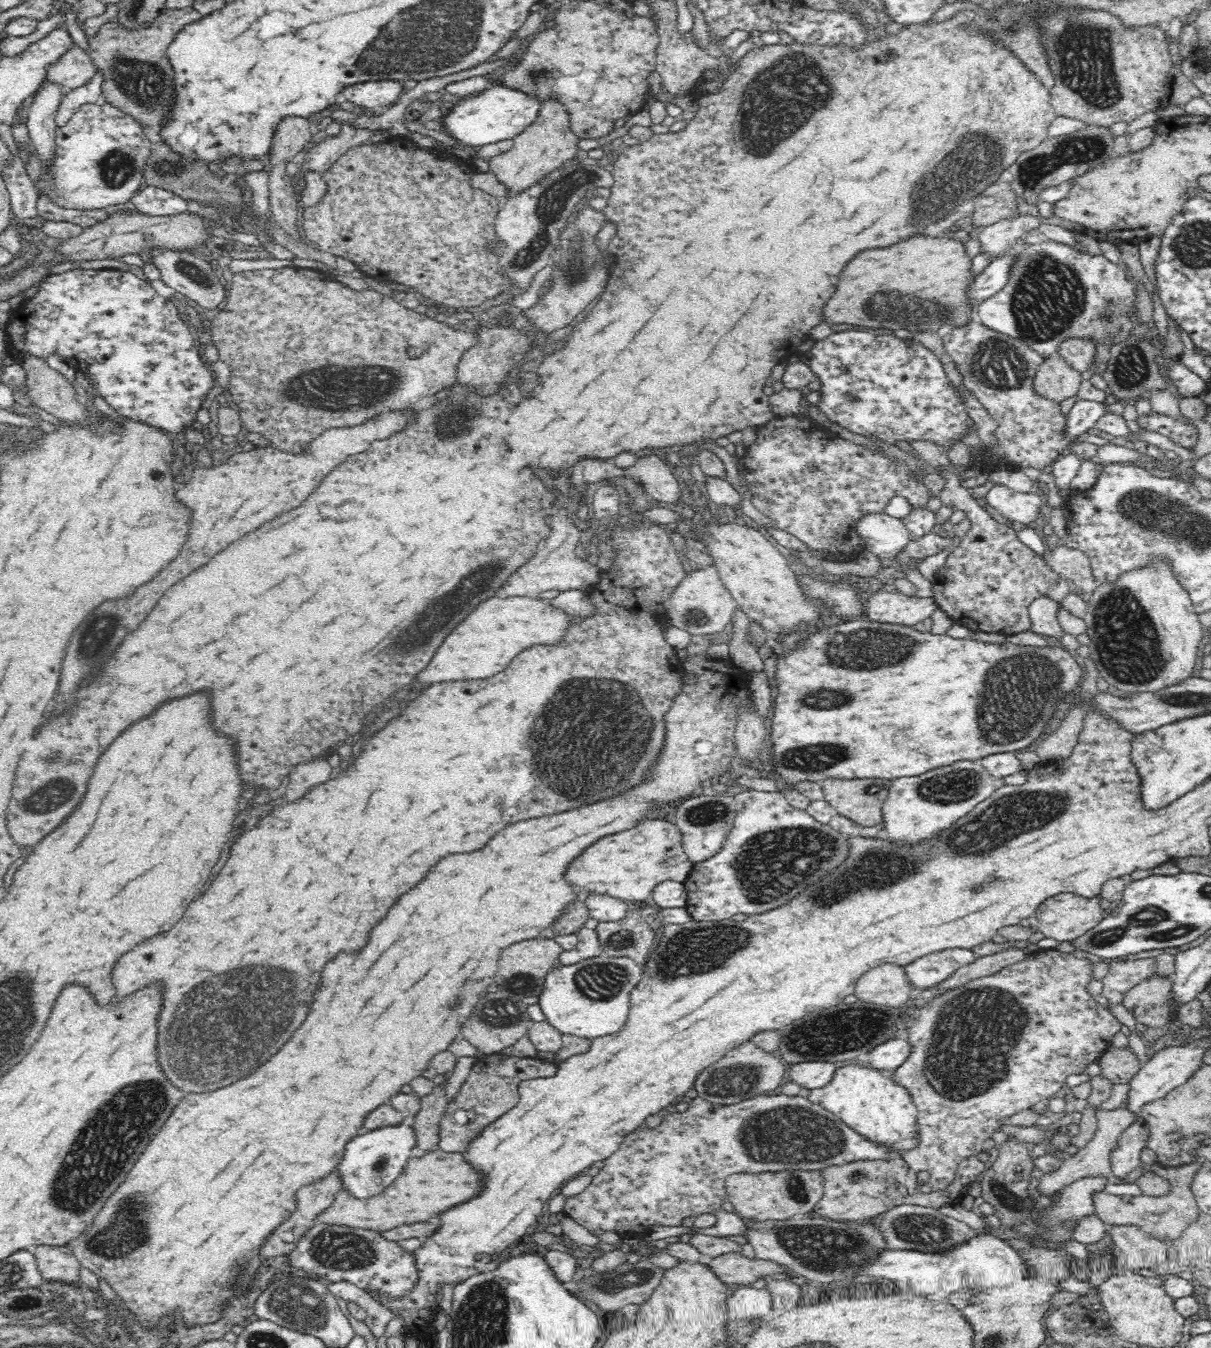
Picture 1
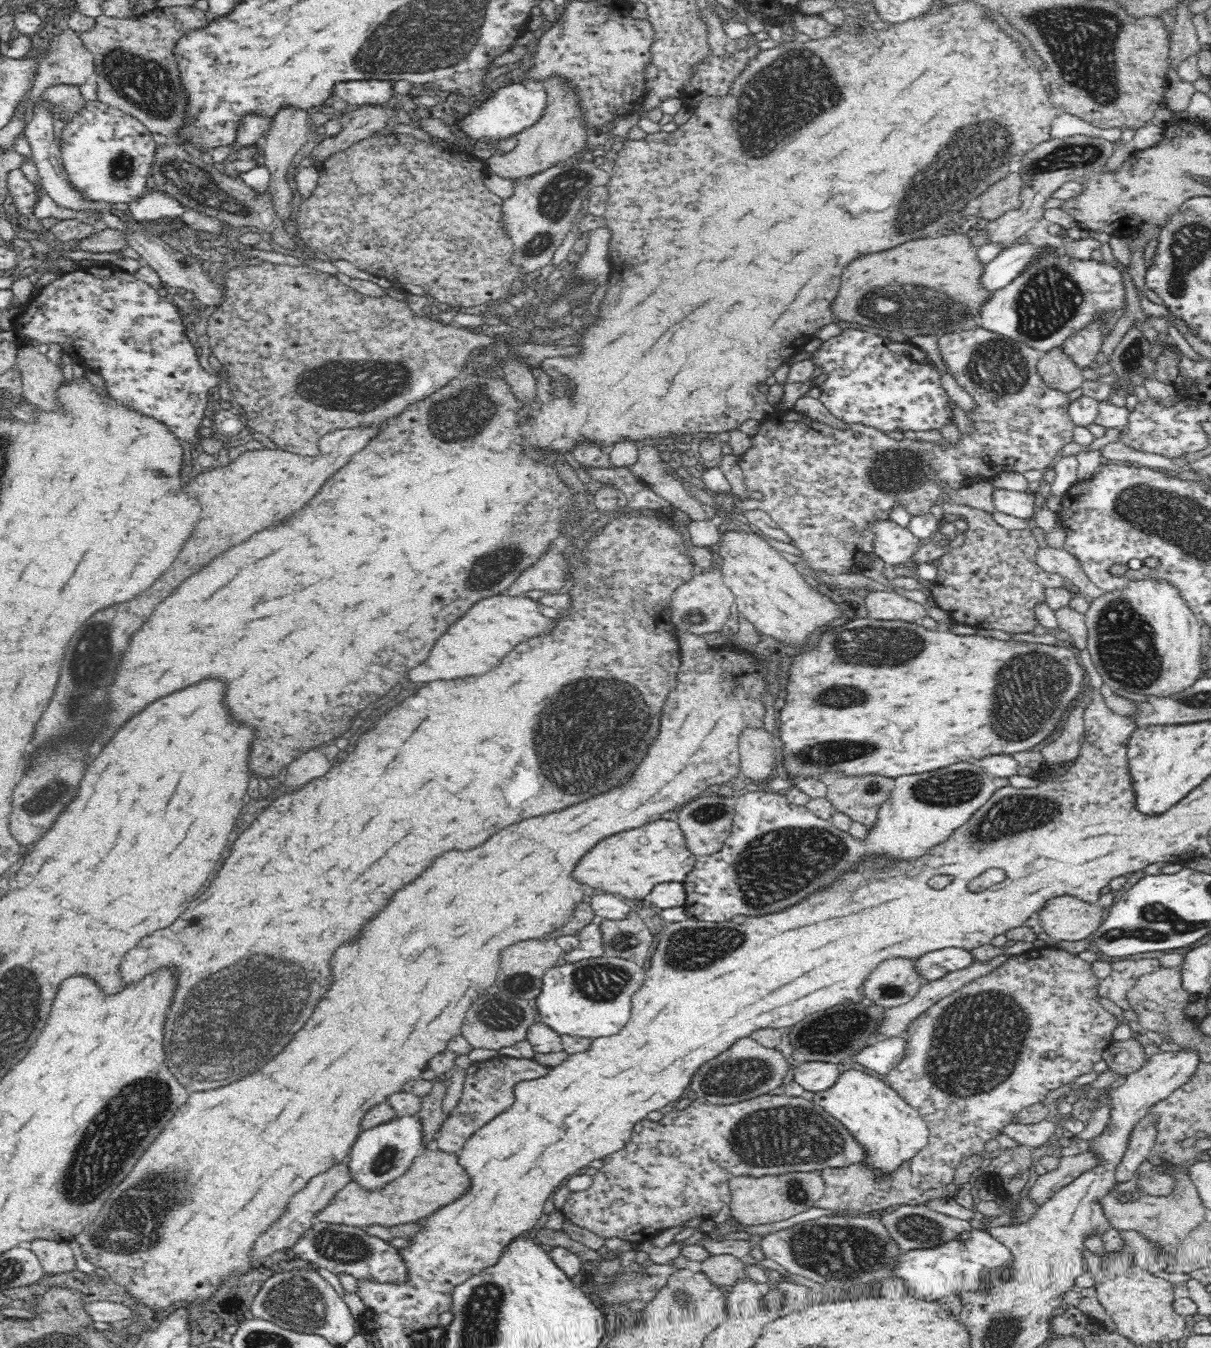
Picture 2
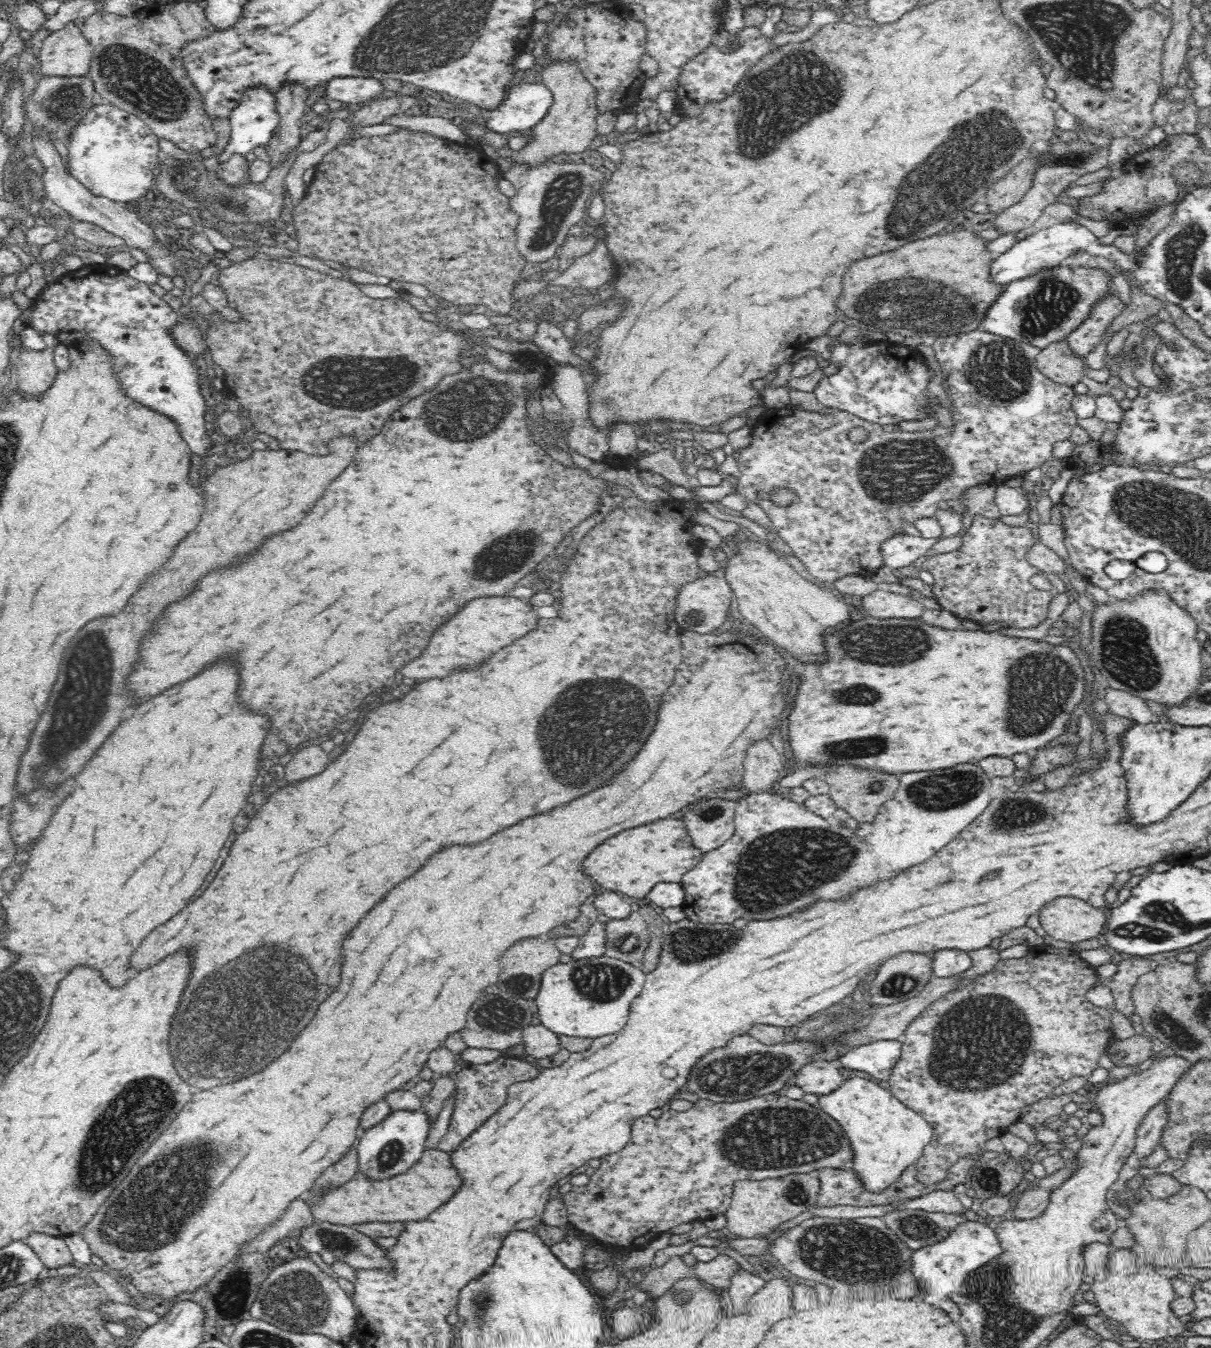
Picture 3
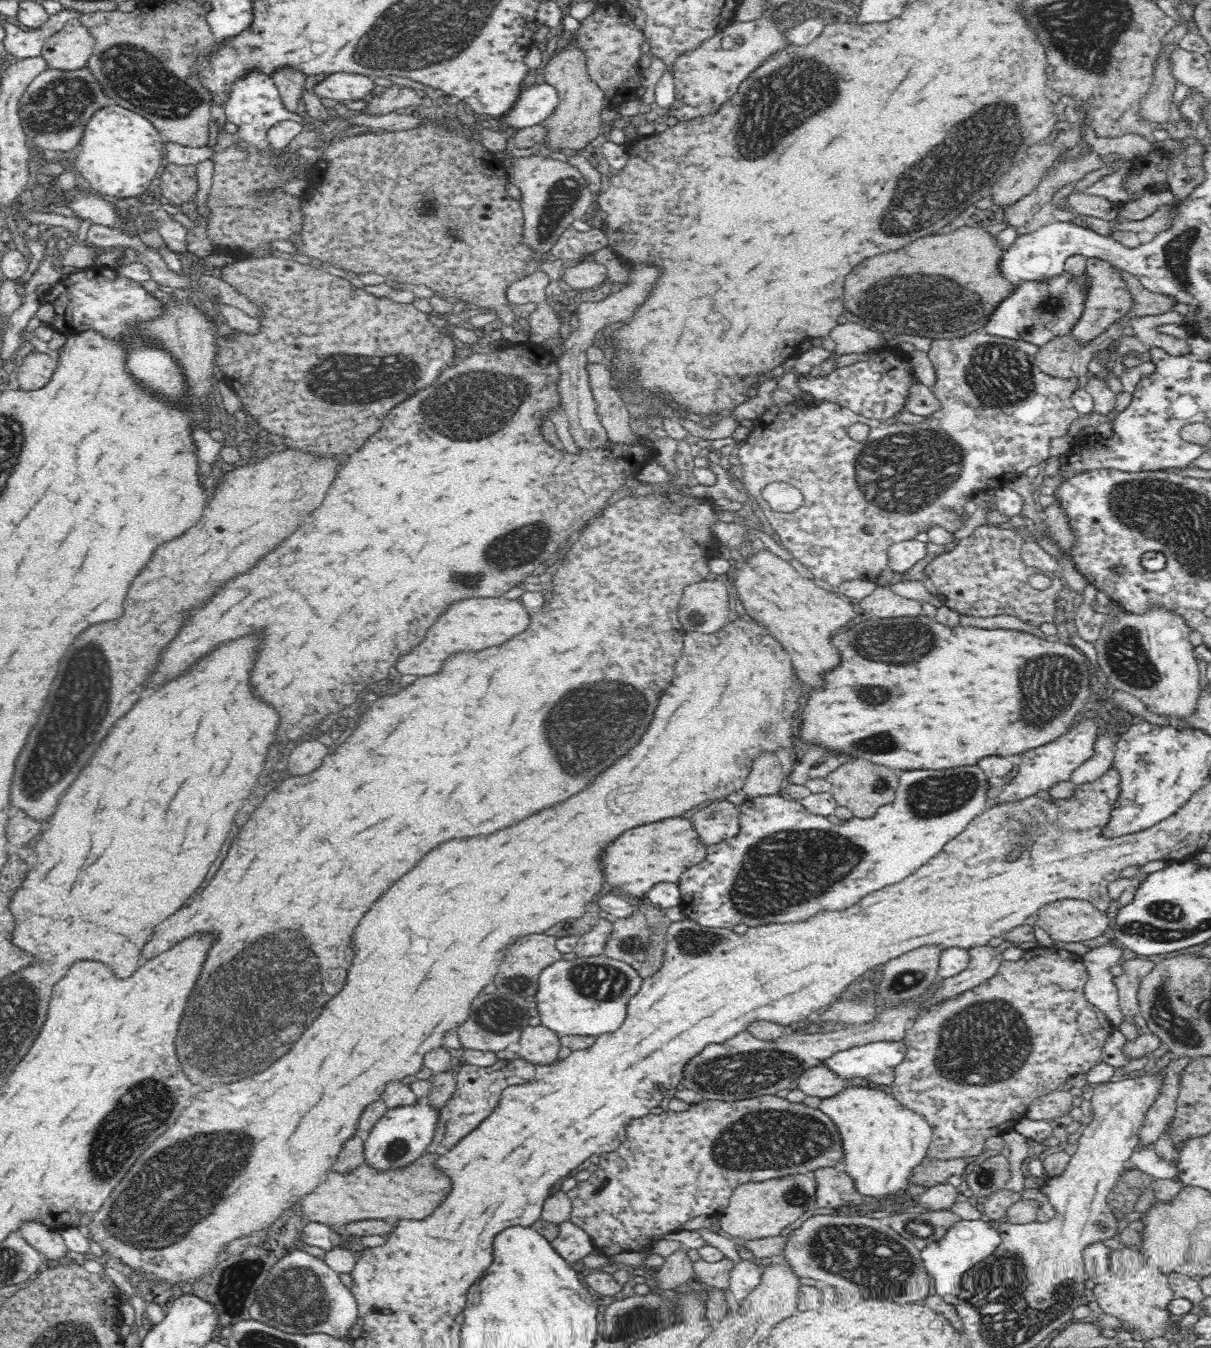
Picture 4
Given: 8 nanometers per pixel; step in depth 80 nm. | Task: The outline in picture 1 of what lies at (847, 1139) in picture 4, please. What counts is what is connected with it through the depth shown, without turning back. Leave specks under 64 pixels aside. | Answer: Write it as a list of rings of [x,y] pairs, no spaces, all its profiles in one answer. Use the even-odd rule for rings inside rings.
[[[858,1064],[844,1065],[837,1068],[828,1086],[810,1090],[808,1099],[836,1115],[864,1140],[874,1145],[887,1146],[891,1154],[888,1160],[903,1159],[900,1154],[910,1153],[920,1144],[918,1109],[906,1091],[892,1082],[891,1075],[884,1070]]]

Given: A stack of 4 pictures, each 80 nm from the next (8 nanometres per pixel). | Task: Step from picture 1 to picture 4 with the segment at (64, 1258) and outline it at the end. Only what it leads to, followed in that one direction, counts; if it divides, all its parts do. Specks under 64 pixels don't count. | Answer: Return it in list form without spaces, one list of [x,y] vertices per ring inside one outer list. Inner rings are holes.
[[[28,1219],[20,1223],[18,1233],[47,1259],[62,1259],[68,1252],[63,1236],[58,1230],[36,1219]]]

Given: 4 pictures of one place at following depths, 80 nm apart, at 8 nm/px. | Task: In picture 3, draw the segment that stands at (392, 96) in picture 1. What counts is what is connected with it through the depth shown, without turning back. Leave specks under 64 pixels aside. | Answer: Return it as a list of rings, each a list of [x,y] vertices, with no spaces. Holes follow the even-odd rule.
[[[343,76],[331,78],[326,83],[324,94],[332,100],[341,100],[345,105],[358,105],[387,92],[381,81],[368,77]]]

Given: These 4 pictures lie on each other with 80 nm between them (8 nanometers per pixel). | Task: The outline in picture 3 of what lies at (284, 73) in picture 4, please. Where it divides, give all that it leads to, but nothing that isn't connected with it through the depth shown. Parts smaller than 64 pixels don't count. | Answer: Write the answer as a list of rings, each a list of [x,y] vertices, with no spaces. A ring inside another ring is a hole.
[[[282,82],[278,89],[276,108],[280,113],[278,134],[270,138],[268,156],[271,166],[280,166],[290,150],[300,144],[300,124],[303,123],[304,104],[308,97],[308,90],[300,82]]]

